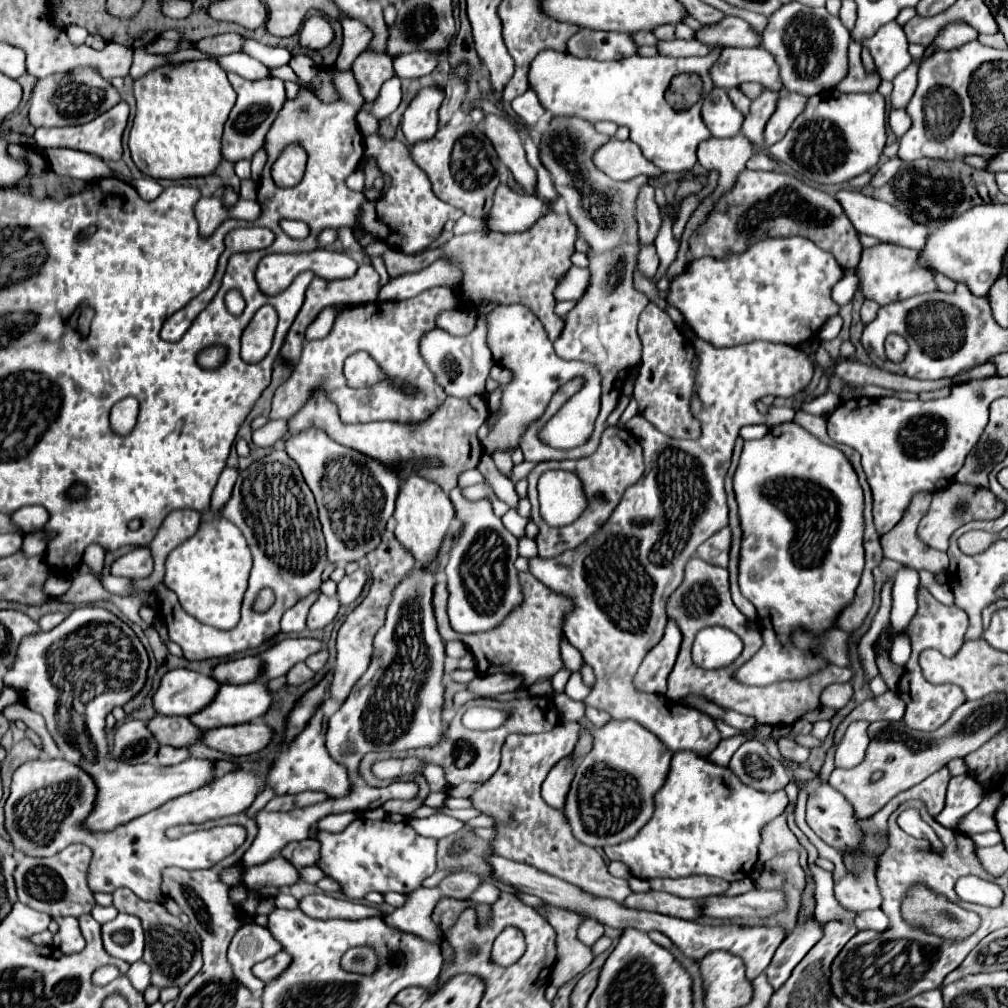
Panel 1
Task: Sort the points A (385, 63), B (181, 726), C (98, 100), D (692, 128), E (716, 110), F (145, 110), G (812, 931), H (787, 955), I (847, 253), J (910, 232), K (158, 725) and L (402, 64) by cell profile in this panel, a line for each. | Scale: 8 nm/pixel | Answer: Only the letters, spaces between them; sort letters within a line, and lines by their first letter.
A
B K
C
D
E
F
G H
I
J
L

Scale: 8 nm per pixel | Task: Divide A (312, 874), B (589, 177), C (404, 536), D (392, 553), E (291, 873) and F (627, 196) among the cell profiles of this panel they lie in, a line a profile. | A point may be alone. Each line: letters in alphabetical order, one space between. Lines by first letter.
A
B F
C
D
E

